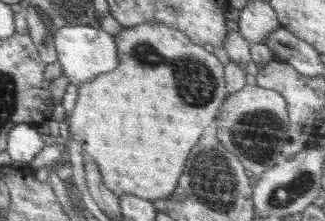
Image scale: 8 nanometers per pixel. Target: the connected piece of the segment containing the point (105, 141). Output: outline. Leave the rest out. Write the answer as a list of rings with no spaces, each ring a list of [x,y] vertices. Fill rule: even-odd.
[[[146,22],[135,27],[123,27],[120,32],[116,32],[114,37],[119,50],[119,66],[112,72],[104,72],[103,75],[92,80],[92,82],[78,85],[75,106],[66,116],[69,134],[71,139],[76,140],[82,146],[85,155],[98,164],[98,168],[102,172],[104,186],[108,190],[111,190],[116,195],[134,194],[134,196],[151,201],[168,198],[175,191],[175,188],[179,186],[178,178],[180,178],[182,170],[186,167],[184,164],[187,164],[186,160],[188,160],[192,146],[196,146],[200,136],[207,131],[204,128],[209,130],[214,125],[216,116],[220,114],[220,106],[222,106],[222,100],[224,100],[224,88],[226,88],[224,76],[222,76],[224,68],[216,60],[216,56],[206,52],[202,46],[192,41],[186,33],[174,30],[174,28],[166,24]]]

